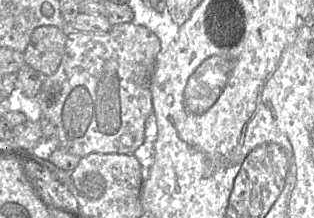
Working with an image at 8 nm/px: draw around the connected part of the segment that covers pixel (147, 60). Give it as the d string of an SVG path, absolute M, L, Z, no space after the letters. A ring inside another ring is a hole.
M132 22L112 25L110 30L105 33L67 30L65 52L61 63L55 73L49 76L43 76L42 85L36 96L42 116L47 117L57 129L58 147L80 157L94 152L133 154L144 141L146 121L153 112L151 77L155 68L157 55L160 51L161 43L159 38L146 27L136 25Z

